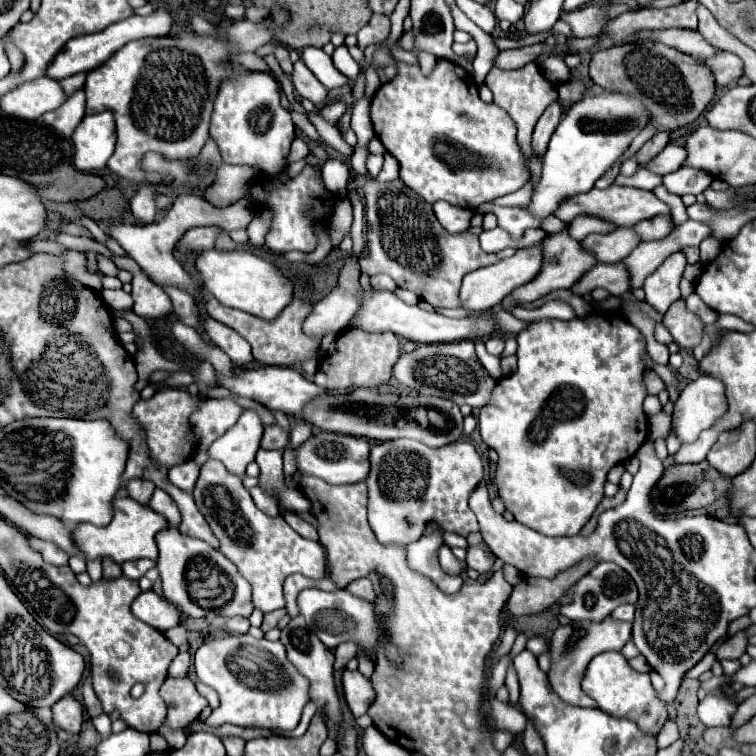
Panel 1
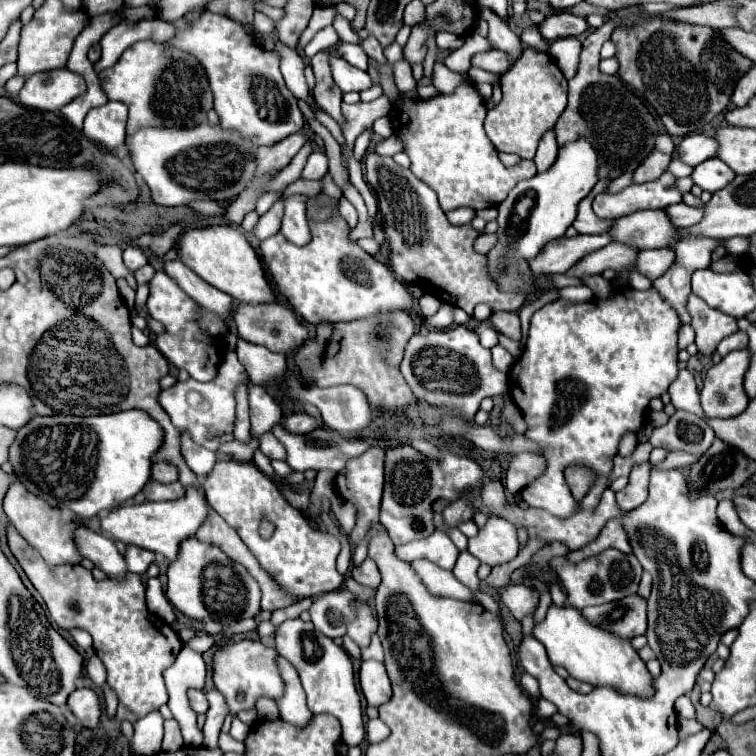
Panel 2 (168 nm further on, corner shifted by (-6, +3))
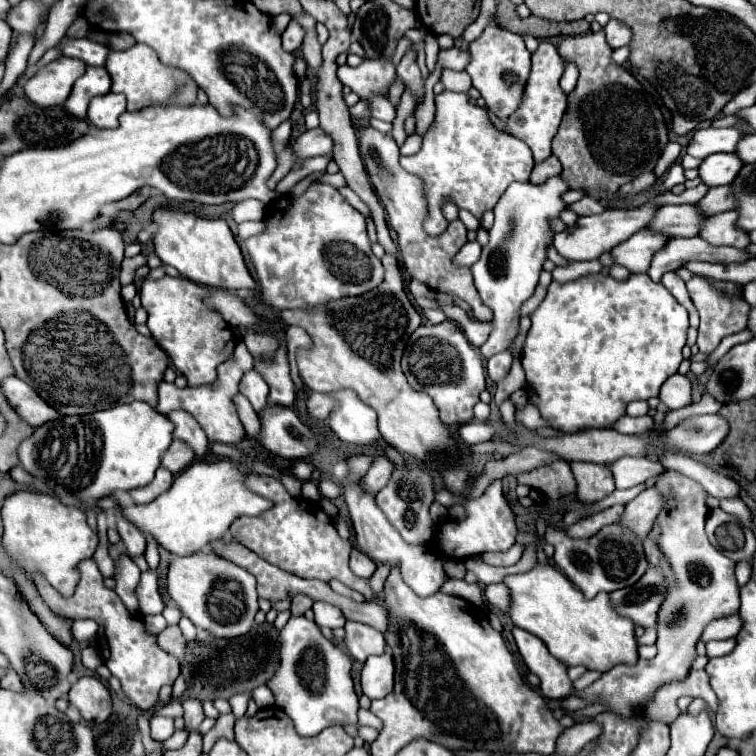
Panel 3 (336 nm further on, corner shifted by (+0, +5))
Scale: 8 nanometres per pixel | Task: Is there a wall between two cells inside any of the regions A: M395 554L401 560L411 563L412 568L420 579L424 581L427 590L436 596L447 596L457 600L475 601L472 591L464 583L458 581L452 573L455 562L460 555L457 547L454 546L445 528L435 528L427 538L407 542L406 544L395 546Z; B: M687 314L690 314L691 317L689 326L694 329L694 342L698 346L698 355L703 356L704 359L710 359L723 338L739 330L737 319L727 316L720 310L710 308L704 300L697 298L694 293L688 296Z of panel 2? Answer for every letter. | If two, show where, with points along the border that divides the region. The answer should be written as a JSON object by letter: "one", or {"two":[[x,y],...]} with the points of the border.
{"A":{"two":[[411,563],[414,560],[424,559],[443,569],[450,570]]},"B":"one"}

